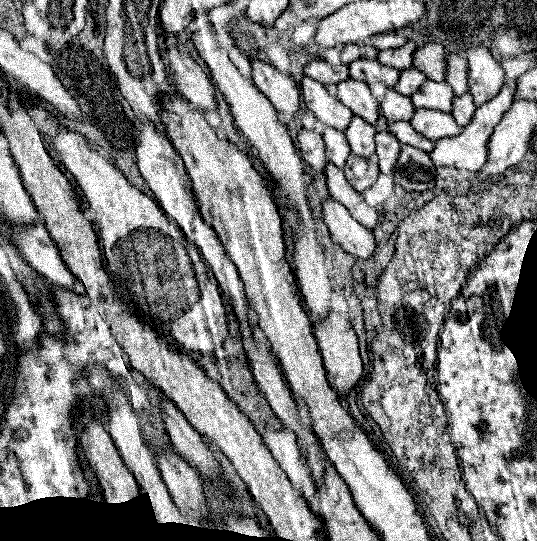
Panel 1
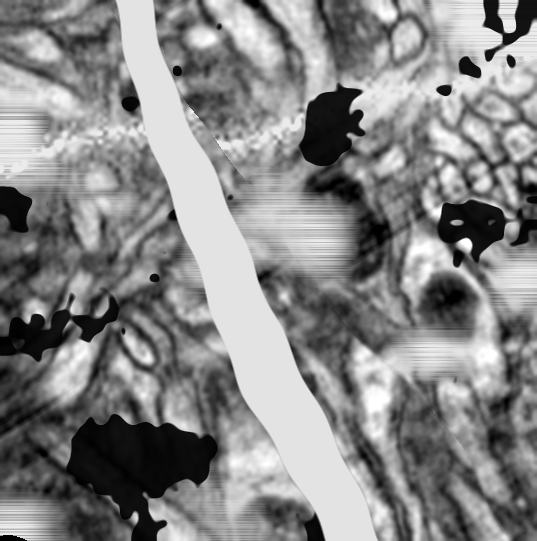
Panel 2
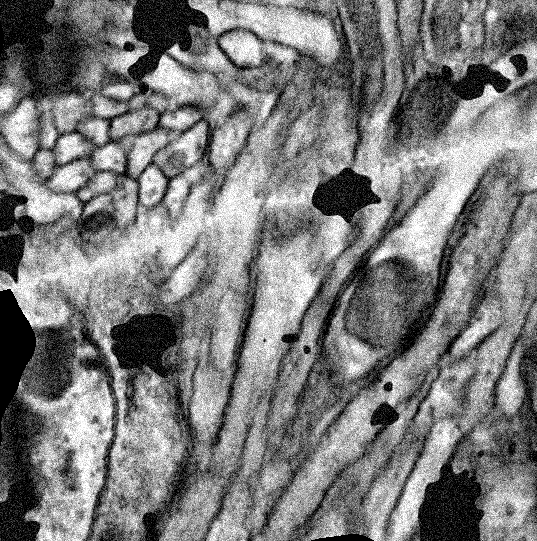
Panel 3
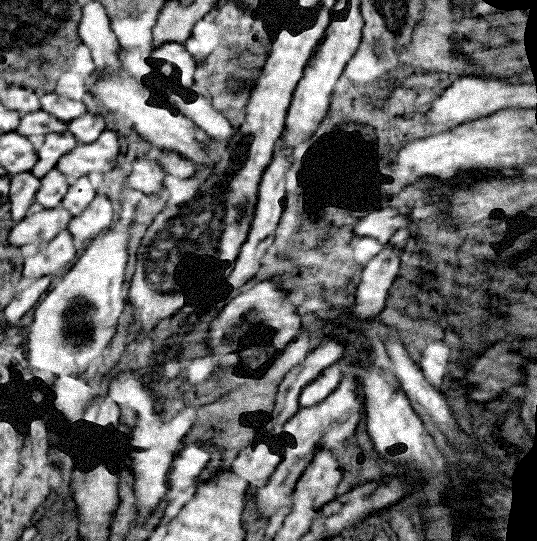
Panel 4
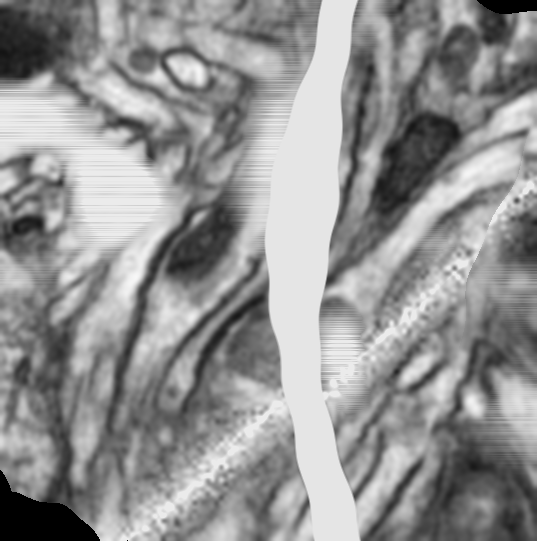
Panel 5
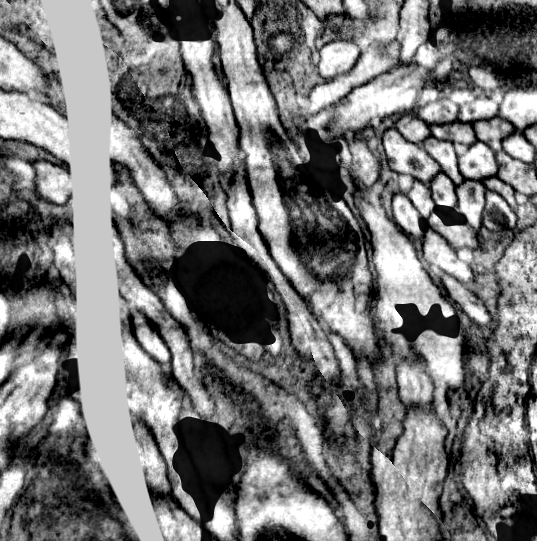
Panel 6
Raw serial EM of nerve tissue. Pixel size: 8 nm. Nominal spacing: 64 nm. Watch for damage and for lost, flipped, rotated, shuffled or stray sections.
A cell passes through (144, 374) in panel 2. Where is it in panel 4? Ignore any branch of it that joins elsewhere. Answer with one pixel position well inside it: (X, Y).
(326, 426)

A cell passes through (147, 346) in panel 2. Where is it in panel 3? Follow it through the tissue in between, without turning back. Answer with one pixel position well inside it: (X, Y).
(486, 318)

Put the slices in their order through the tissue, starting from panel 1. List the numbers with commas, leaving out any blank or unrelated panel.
1, 3, 5, 6, 4, 2

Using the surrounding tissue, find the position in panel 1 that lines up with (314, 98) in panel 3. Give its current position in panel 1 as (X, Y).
(195, 59)

